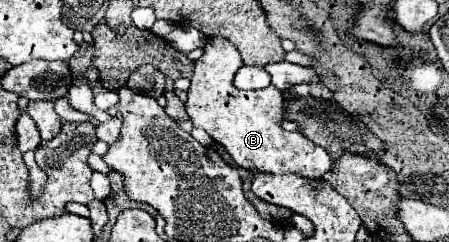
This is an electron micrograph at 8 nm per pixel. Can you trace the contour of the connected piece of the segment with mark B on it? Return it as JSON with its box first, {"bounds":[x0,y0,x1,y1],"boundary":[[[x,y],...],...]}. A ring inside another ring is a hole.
{"bounds":[186,36,332,178],"boundary":[[[212,36],[204,46],[202,58],[196,62],[192,84],[188,88],[186,112],[194,128],[204,128],[218,144],[222,144],[232,160],[252,172],[300,174],[306,178],[322,178],[330,172],[332,160],[322,146],[316,146],[302,132],[286,132],[280,124],[284,116],[282,92],[274,86],[266,90],[244,92],[232,84],[234,72],[244,66],[236,46],[224,36]]]}

